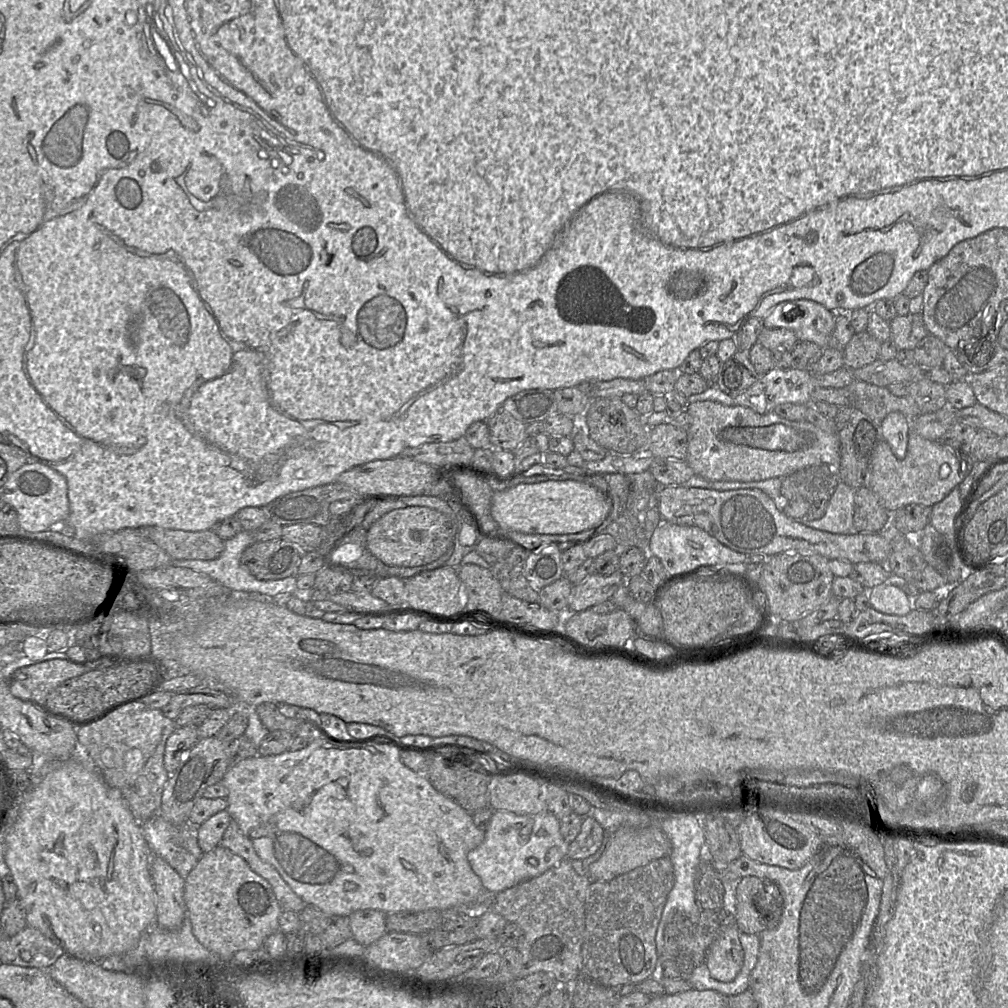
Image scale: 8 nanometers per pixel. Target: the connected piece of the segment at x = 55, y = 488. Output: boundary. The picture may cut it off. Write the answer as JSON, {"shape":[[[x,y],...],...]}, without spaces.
{"shape":[[[27,463],[11,474],[3,486],[3,498],[16,510],[19,527],[26,532],[56,530],[70,513],[65,477],[41,463]]]}

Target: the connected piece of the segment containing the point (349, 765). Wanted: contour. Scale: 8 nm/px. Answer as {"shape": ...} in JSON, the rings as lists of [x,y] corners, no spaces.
{"shape":[[[328,736],[318,738],[305,748],[281,754],[256,755],[230,765],[220,782],[227,788],[227,811],[238,824],[244,835],[250,838],[258,856],[271,864],[306,905],[312,905],[327,914],[349,916],[357,910],[380,910],[387,913],[421,912],[430,909],[443,911],[461,910],[473,903],[486,891],[480,878],[472,870],[467,854],[478,847],[485,838],[485,830],[478,828],[472,819],[472,813],[437,791],[426,775],[418,774],[408,768],[400,758],[400,746],[403,744],[368,741],[336,741]]]}

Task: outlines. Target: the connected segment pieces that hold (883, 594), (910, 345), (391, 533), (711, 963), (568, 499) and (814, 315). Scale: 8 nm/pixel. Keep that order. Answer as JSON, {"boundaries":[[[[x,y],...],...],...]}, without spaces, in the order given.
{"boundaries":[[[[885,581],[867,591],[870,607],[880,613],[902,616],[916,610],[914,602],[917,596],[907,596],[895,581]]],[[[921,313],[896,315],[889,323],[890,340],[898,350],[913,350],[929,334]]],[[[405,507],[386,513],[370,526],[366,535],[366,548],[387,565],[417,567],[444,555],[453,538],[454,521],[450,517],[429,507]]],[[[731,926],[709,946],[704,964],[713,979],[729,982],[739,972],[743,959],[739,932],[736,926]]],[[[547,481],[535,484],[517,484],[495,491],[491,498],[490,513],[500,531],[525,534],[568,535],[597,528],[611,507],[602,491],[590,484],[576,481]]],[[[788,300],[777,304],[761,322],[763,328],[787,328],[794,332],[798,341],[813,342],[824,349],[835,328],[835,313],[811,300]]]]}

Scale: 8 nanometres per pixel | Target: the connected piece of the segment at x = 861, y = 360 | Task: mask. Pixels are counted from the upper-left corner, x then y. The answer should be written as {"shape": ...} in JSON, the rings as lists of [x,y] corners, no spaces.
{"shape":[[[868,332],[855,333],[844,347],[844,366],[851,370],[862,368],[878,359],[881,342]]]}

